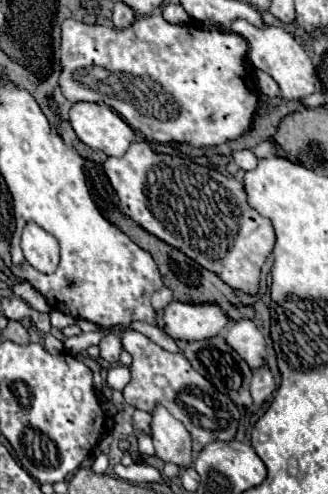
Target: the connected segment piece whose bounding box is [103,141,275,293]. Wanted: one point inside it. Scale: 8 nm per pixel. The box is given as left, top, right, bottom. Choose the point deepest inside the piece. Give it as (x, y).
(160, 193)

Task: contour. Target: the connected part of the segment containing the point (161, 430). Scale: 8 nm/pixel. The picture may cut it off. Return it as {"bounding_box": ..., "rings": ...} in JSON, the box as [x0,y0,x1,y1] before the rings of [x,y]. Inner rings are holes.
{"bounding_box":[151,405,193,467],"rings":[[[157,405],[157,409],[153,411],[151,431],[153,431],[155,453],[159,459],[171,461],[179,467],[189,467],[193,463],[189,431],[161,405]]]}

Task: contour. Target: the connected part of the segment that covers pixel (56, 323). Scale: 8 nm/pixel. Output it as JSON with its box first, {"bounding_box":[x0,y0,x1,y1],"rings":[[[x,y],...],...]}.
{"bounding_box":[51,311,75,329],"rings":[[[51,311],[51,325],[55,329],[63,329],[67,325],[75,325],[75,319],[65,315],[65,313],[61,313],[61,311]]]}

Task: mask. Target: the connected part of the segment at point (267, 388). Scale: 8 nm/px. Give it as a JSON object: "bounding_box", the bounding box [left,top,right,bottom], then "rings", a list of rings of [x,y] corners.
{"bounding_box":[251,367,275,405],"rings":[[[267,367],[253,371],[253,379],[251,379],[251,397],[257,405],[261,405],[265,399],[271,397],[271,393],[275,391],[275,381],[273,375]]]}

